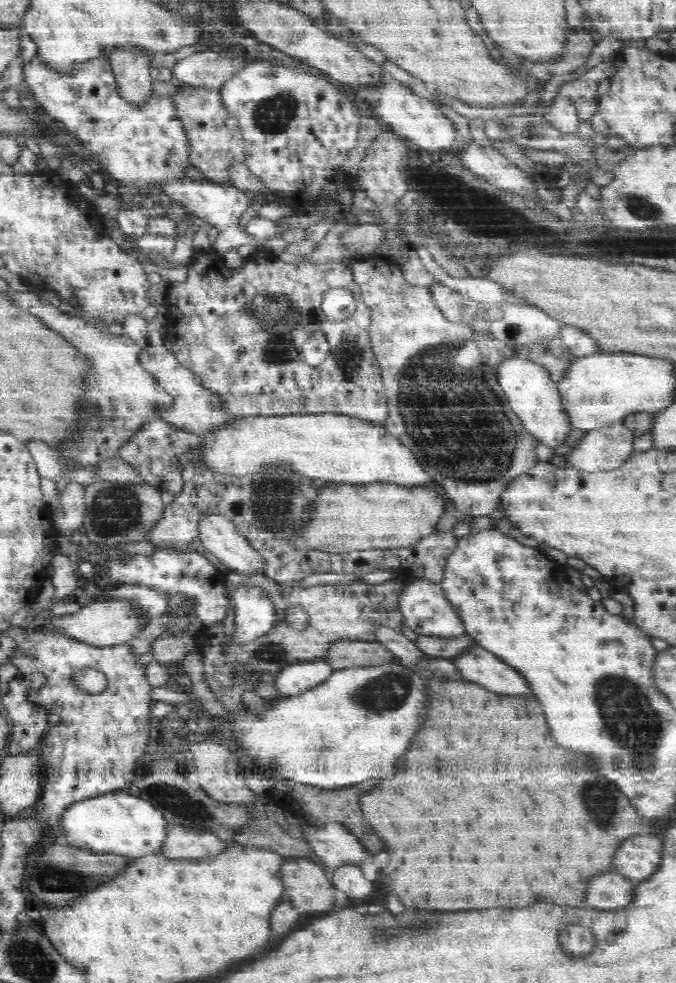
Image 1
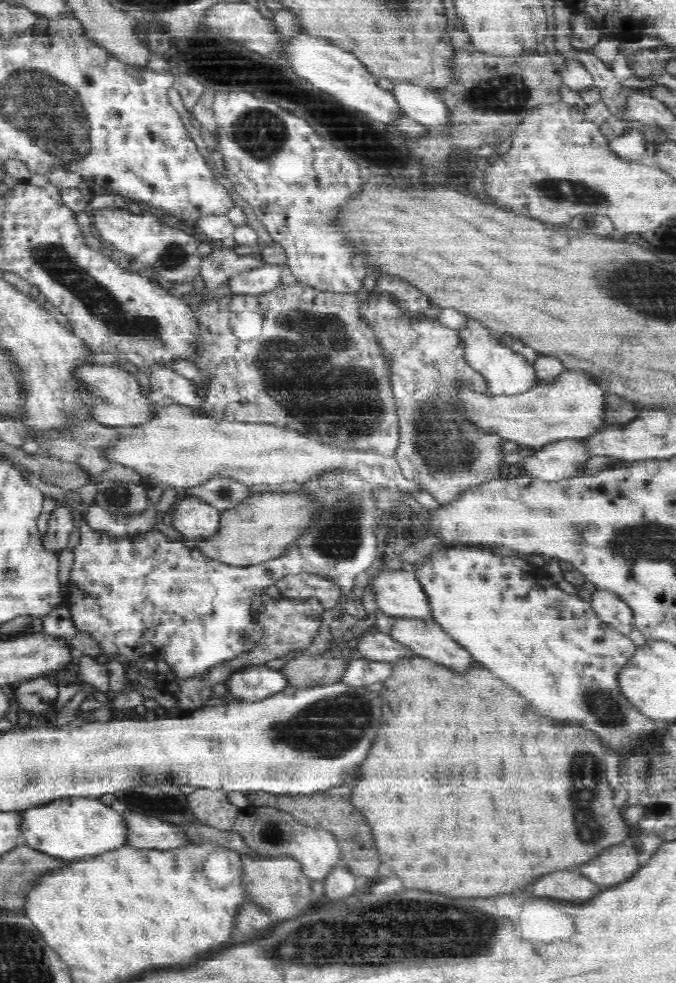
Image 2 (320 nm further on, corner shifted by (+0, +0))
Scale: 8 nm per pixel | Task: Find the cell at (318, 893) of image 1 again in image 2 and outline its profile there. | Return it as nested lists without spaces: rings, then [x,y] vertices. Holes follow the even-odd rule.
[[[243,855],[243,878],[249,886],[251,902],[269,911],[277,922],[294,919],[310,912],[310,906],[315,901],[312,891],[312,878],[306,876],[302,863],[294,857],[272,857]]]

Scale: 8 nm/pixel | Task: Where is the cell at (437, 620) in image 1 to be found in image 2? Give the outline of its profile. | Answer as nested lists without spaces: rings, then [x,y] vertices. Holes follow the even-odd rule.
[[[386,571],[371,577],[378,607],[396,619],[434,621],[425,587],[412,571]]]

